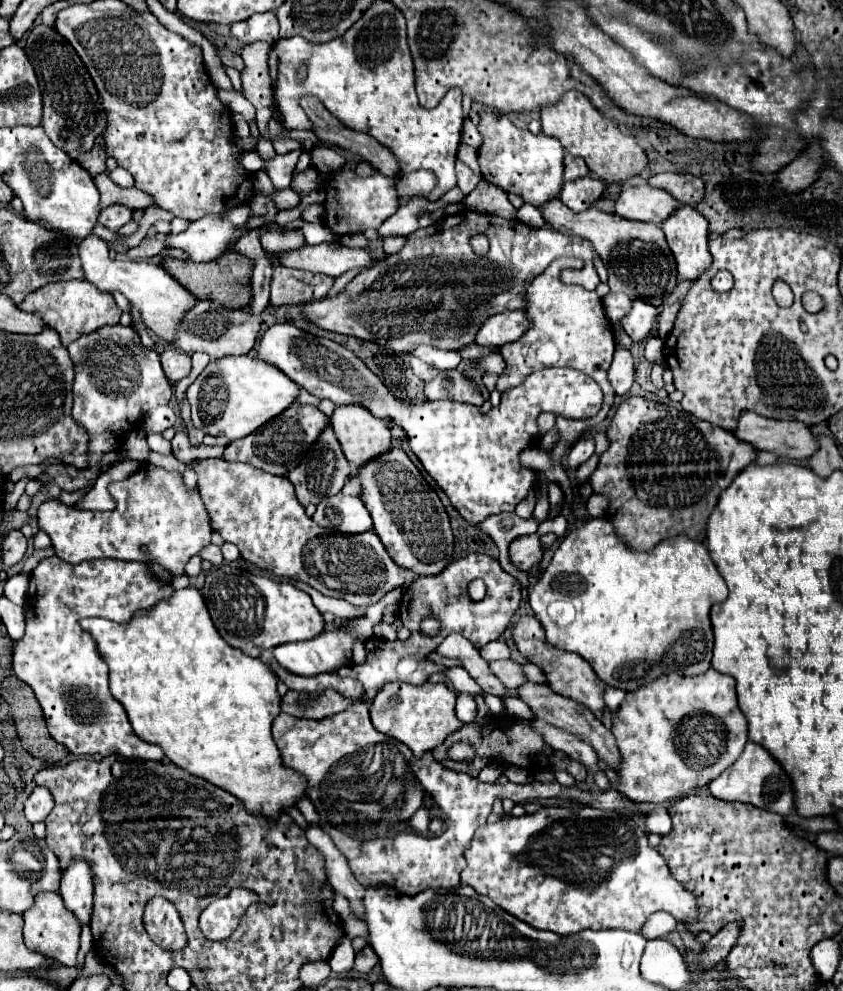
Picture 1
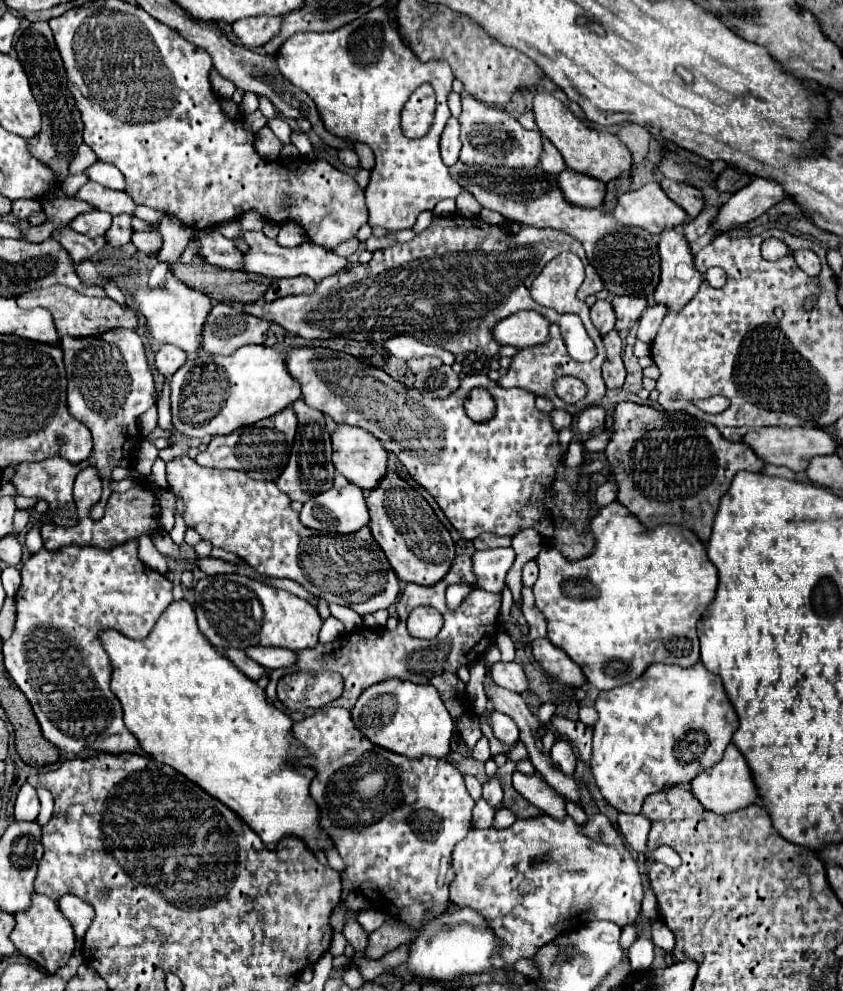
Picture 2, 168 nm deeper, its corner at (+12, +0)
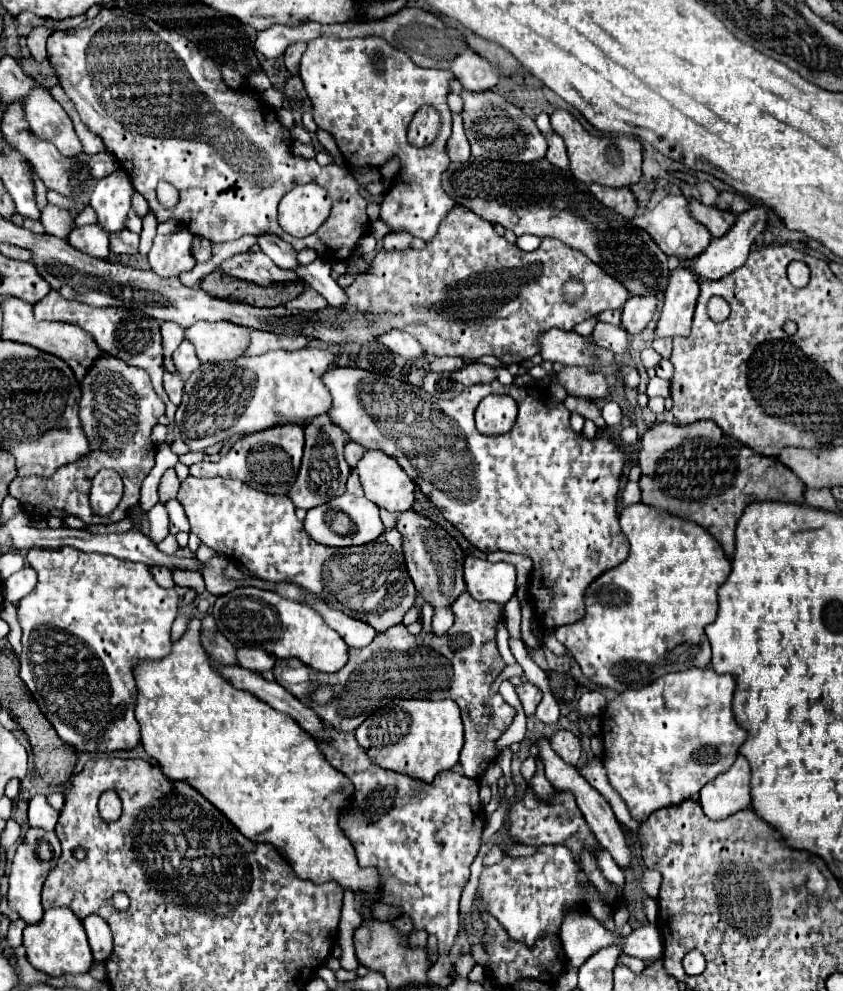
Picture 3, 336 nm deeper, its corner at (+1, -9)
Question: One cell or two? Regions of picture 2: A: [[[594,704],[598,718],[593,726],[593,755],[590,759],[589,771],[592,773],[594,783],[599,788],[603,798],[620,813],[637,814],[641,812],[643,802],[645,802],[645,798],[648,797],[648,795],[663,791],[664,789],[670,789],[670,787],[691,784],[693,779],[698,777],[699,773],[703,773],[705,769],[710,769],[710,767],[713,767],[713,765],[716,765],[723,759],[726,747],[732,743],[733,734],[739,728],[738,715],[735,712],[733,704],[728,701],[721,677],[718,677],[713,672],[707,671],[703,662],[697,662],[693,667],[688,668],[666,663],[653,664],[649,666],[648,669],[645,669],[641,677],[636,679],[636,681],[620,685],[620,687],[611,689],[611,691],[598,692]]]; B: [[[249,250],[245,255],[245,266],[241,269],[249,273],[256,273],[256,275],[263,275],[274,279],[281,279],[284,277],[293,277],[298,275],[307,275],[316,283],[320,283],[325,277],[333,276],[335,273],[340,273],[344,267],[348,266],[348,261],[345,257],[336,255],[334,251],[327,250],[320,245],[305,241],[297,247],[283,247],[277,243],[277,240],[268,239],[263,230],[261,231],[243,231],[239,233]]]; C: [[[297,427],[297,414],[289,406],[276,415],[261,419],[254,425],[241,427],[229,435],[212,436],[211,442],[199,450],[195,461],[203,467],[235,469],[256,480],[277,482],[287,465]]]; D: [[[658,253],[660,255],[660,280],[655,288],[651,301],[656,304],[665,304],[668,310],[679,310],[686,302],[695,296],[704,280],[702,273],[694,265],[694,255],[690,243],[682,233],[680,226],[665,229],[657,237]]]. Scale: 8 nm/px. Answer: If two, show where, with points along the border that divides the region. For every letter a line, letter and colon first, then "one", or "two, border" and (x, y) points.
A: one
B: one
C: one
D: one

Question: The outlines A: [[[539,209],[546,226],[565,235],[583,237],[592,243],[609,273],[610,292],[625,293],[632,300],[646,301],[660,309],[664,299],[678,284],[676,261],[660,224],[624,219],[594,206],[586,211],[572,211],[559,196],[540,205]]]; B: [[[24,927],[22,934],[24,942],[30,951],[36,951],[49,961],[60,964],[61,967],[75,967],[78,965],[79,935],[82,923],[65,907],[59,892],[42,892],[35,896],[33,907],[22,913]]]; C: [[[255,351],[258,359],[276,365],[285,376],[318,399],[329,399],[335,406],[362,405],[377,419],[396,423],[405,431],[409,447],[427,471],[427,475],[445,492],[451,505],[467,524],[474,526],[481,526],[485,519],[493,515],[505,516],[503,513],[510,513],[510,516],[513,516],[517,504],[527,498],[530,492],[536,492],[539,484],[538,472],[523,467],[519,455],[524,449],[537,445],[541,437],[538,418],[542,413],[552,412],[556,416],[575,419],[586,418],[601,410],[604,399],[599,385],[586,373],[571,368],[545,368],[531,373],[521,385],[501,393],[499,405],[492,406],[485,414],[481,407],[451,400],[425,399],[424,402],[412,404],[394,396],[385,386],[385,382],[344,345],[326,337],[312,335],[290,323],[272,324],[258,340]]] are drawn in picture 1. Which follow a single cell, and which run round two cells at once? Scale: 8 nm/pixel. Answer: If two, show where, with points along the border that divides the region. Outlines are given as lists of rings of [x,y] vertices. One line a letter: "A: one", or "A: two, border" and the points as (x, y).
A: one
B: one
C: one

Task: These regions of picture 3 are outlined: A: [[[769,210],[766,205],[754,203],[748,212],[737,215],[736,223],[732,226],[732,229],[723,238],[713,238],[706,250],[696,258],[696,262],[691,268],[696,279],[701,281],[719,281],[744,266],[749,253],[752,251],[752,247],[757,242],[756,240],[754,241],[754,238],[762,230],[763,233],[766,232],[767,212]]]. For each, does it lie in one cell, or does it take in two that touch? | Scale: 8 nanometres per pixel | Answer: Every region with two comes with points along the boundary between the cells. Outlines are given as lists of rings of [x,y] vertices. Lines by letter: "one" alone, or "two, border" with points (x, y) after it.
A: one

